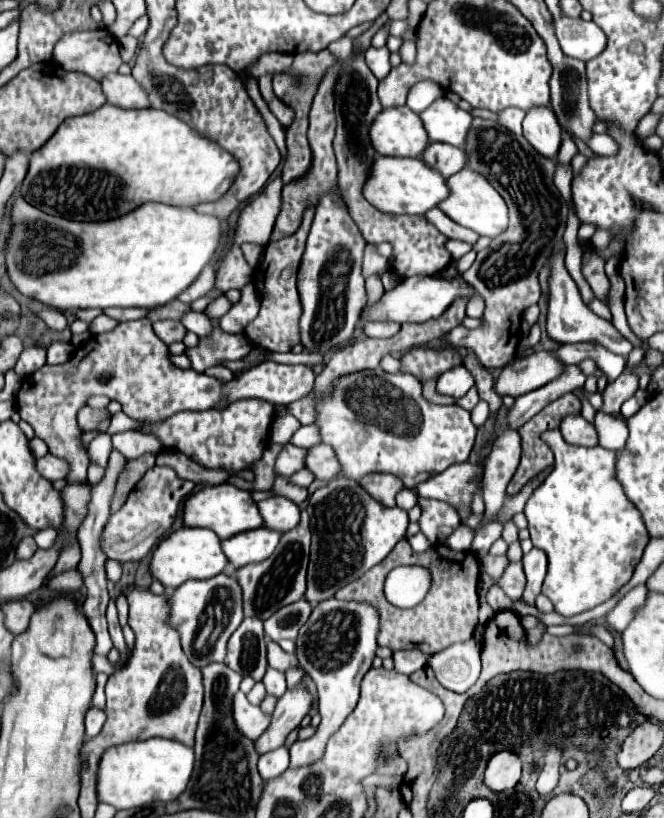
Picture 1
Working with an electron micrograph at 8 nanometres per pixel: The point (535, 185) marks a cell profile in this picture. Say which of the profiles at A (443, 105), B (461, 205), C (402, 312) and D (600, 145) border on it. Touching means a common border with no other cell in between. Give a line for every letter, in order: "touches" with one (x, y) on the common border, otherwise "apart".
A: touches (468, 132)
B: touches (499, 194)
C: touches (469, 283)
D: apart

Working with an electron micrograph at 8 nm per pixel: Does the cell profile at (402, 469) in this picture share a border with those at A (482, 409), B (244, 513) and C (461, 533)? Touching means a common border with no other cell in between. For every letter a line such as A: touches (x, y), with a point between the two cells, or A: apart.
A: touches (472, 420)
B: apart
C: apart

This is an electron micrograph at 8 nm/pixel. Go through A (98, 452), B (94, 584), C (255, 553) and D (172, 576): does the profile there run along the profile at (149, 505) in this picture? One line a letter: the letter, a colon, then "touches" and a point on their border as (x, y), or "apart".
A: apart
B: touches (102, 537)
C: apart
D: touches (159, 543)

